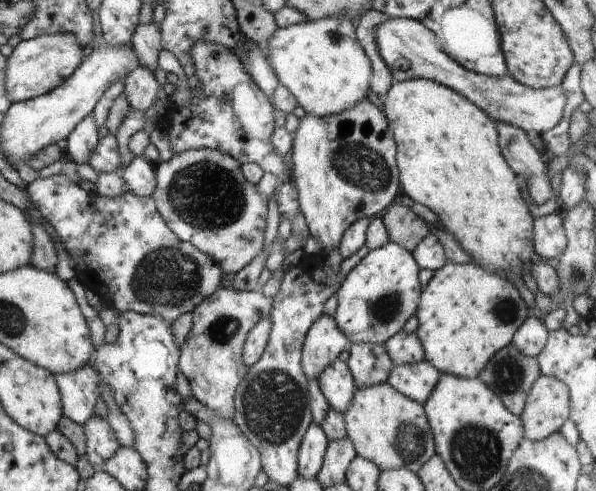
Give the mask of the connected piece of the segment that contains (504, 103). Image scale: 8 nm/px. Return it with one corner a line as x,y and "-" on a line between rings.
389,18
377,27
375,35
379,55
388,65
395,82
407,81
408,79
435,81
439,85
445,85
445,87
457,91
461,97
469,99
473,105
477,105
493,121
510,123
513,127
523,129
526,132
540,134
549,131
563,117
567,97
565,97
561,87
532,88
521,85
509,75
489,77
469,71
461,67
445,51
439,49
433,33
420,21
407,18

